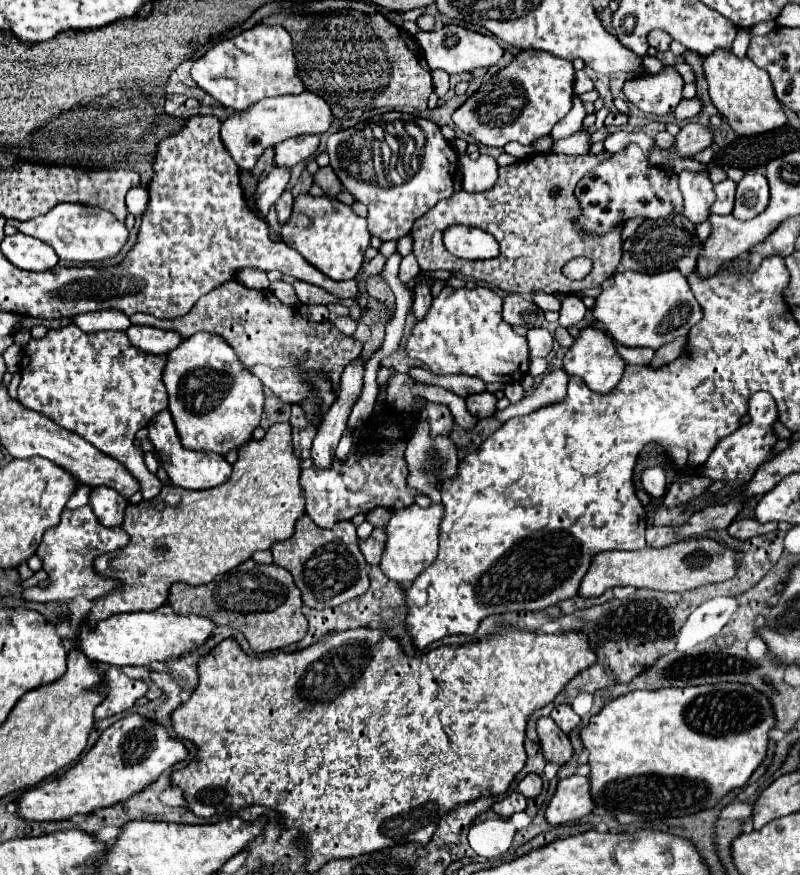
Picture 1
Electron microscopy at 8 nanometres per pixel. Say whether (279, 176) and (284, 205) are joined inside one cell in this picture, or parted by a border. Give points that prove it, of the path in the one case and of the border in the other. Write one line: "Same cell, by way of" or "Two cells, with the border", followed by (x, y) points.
Two cells, with the border (274, 205), (278, 201), (278, 198), (280, 198), (280, 196), (288, 188), (290, 188)

